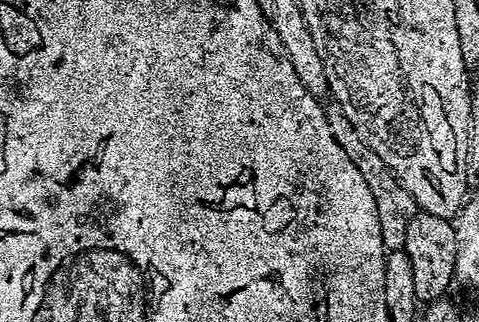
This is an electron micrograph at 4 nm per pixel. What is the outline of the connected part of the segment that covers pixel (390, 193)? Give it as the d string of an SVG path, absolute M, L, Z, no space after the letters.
M338 100L328 101L324 110L330 128L333 130L333 136L337 139L337 144L345 149L345 154L357 164L359 170L368 175L367 183L370 184L370 191L373 192L374 199L377 201L384 249L389 252L404 249L406 247L408 224L413 216L419 212L416 201L409 195L408 190L401 185L395 174L385 166L381 158L367 146L358 127L345 116L342 102Z

